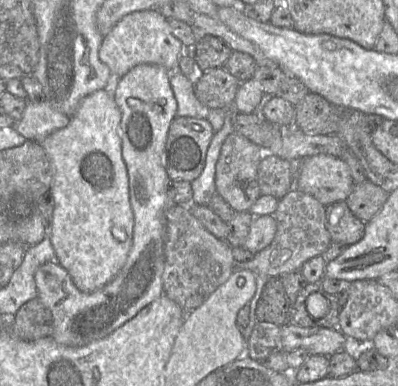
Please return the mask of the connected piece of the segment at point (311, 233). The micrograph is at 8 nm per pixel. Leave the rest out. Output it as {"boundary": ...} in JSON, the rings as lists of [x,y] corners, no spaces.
{"boundary":[[[293,188],[279,200],[273,216],[276,234],[269,246],[255,253],[243,247],[232,247],[233,271],[248,269],[256,275],[279,277],[299,271],[306,261],[322,255],[332,242],[326,228],[326,206],[310,194]]]}

